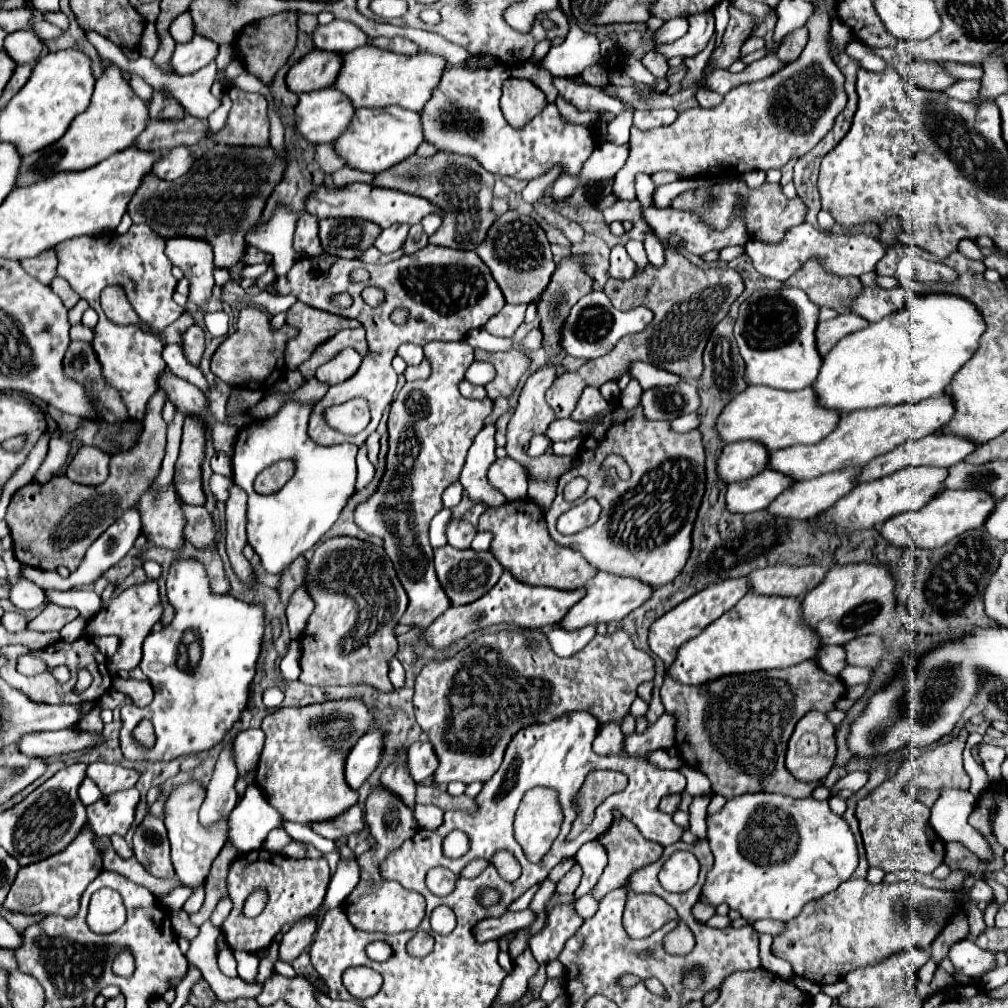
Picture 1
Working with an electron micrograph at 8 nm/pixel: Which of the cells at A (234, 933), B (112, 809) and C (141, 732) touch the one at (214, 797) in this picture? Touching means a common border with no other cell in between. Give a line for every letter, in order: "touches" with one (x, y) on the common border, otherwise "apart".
A: apart
B: apart
C: apart

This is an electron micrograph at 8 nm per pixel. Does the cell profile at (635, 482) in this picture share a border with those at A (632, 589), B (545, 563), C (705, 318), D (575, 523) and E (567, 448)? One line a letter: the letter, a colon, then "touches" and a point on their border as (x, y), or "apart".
A: touches (628, 575)
B: touches (568, 545)
C: touches (580, 395)
D: touches (584, 527)
E: touches (581, 446)

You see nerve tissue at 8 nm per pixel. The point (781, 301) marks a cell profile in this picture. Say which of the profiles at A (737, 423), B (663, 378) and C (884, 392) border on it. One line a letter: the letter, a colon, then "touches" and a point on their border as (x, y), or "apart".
A: touches (779, 388)
B: apart
C: touches (819, 371)

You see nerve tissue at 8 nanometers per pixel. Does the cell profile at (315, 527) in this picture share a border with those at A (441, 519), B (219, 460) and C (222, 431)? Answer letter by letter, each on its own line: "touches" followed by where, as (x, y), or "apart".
A: apart
B: touches (231, 468)
C: touches (233, 444)

